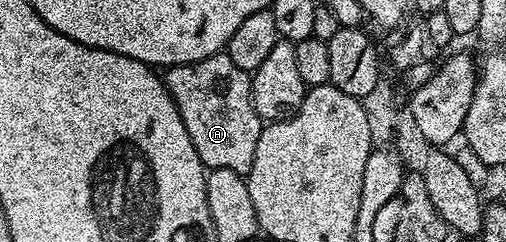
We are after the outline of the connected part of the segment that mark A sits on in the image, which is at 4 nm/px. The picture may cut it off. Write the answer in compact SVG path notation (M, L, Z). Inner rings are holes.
M220 53L201 61L166 68L165 82L167 92L177 105L177 113L181 113L181 121L185 121L185 133L189 133L189 141L193 141L193 149L197 149L197 157L201 157L204 168L213 171L233 169L233 173L246 177L249 169L253 169L253 153L257 153L257 141L265 126L257 109L253 109L251 75L237 69L237 65L233 65L226 53Z

